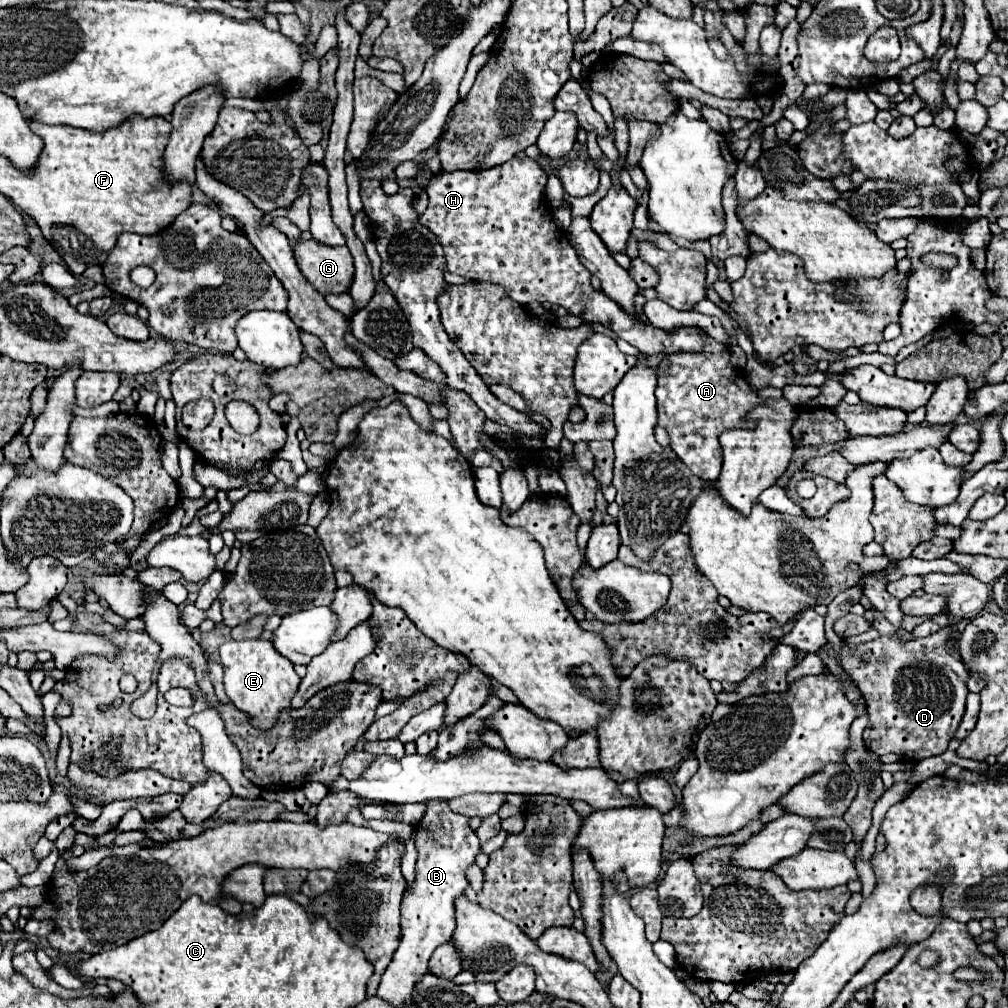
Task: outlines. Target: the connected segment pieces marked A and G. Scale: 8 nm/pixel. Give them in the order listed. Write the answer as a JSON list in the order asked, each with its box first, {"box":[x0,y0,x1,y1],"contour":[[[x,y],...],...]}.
[{"box":[655,340,763,482],"contour":[[[709,340],[709,344],[705,344],[703,354],[665,356],[663,362],[659,364],[659,384],[657,384],[655,396],[657,396],[659,424],[669,430],[673,452],[685,462],[685,466],[695,476],[709,480],[709,482],[713,482],[719,476],[719,440],[717,440],[719,428],[733,426],[739,420],[735,416],[741,416],[741,414],[745,416],[753,406],[763,402],[757,398],[757,392],[747,384],[745,376],[729,364],[729,348],[715,340]]]},{"box":[293,238,353,296],"contour":[[[299,238],[293,244],[295,262],[305,280],[323,296],[349,290],[353,280],[353,256],[347,246],[321,246],[321,242]]]}]

